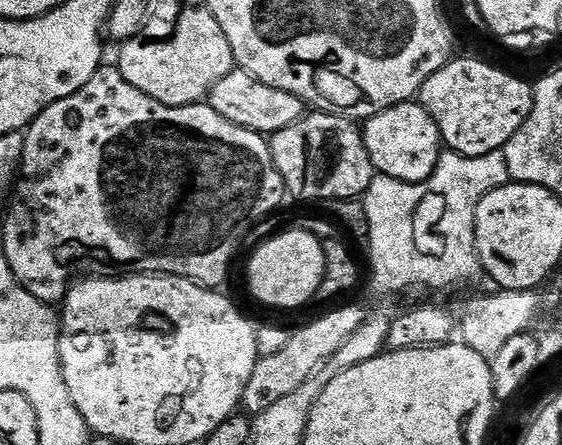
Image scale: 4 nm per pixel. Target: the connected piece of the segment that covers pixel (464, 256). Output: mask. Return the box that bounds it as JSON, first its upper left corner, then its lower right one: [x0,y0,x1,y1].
[361,150,508,292]

